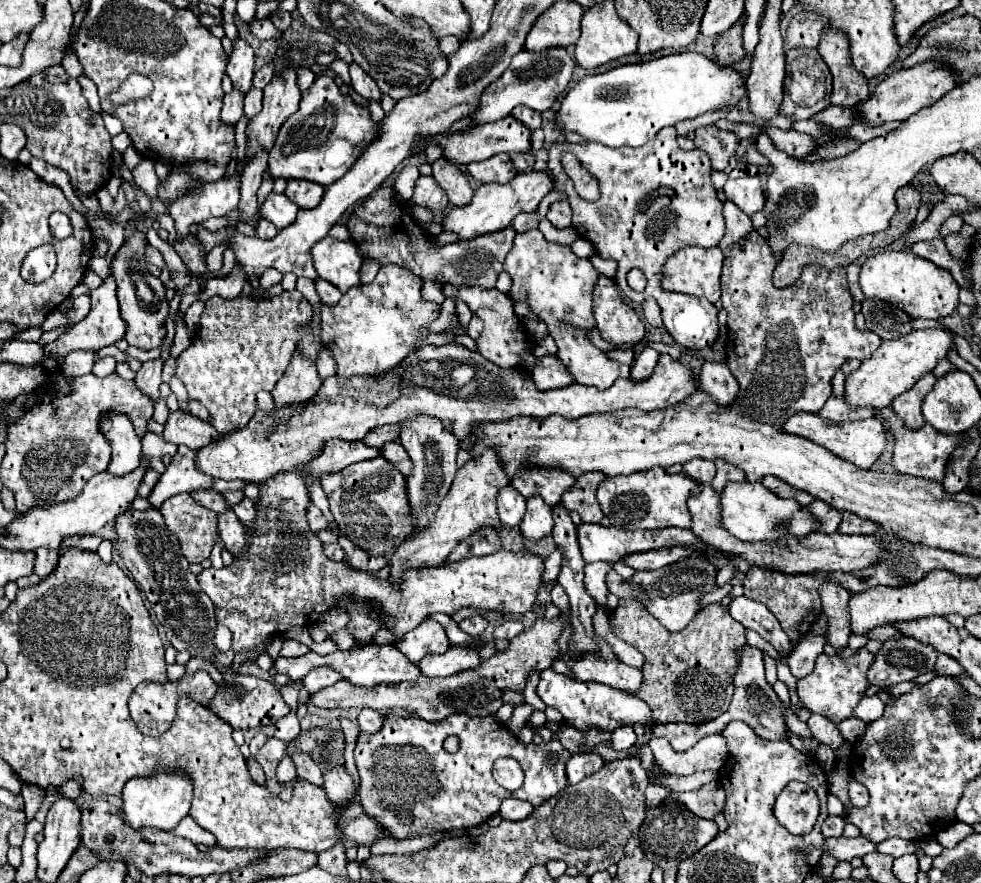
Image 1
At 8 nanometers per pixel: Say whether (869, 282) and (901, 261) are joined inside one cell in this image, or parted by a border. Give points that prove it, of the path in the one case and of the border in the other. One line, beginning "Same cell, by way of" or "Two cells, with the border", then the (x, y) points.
Same cell, by way of (885, 274)

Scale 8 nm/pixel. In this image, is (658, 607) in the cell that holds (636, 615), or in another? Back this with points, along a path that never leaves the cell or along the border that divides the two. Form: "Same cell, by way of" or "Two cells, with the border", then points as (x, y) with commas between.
Two cells, with the border (620, 599), (637, 600), (670, 632), (681, 632), (689, 623), (694, 622), (695, 615), (697, 615), (699, 609)

